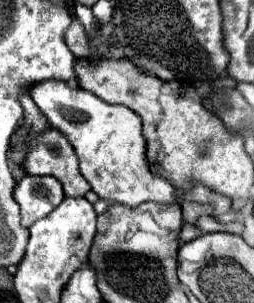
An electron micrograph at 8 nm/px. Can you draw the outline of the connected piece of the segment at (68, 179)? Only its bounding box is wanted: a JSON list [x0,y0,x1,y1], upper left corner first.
[26,128,90,196]

